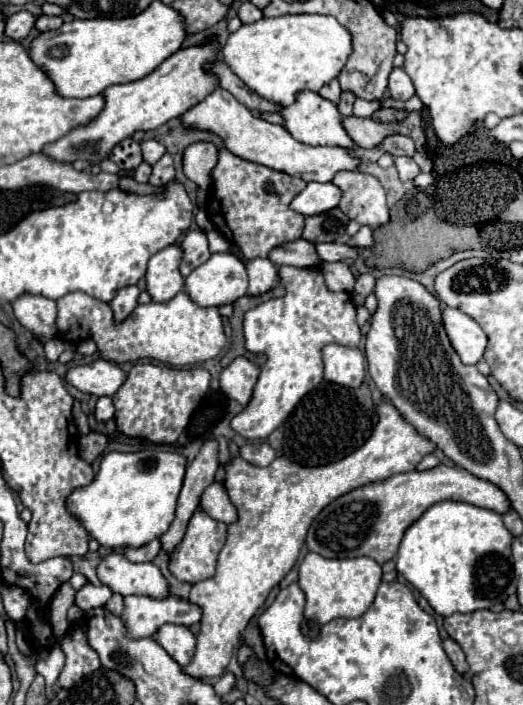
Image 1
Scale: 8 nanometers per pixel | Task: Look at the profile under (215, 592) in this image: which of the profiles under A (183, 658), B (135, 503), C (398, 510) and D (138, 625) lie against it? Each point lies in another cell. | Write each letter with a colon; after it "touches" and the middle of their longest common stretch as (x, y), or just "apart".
A: touches (194, 652)
B: apart
C: touches (348, 492)
D: touches (198, 606)

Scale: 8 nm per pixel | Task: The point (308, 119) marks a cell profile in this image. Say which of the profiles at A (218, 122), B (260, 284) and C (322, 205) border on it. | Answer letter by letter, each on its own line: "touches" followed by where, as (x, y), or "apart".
A: touches (313, 144)
B: apart
C: apart

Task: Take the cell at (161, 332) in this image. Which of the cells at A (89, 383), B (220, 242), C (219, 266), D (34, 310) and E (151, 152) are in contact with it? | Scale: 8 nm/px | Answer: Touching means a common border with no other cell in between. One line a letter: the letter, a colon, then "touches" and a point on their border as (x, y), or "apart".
A: touches (109, 360)
B: apart
C: touches (196, 302)
D: touches (55, 318)
E: apart

